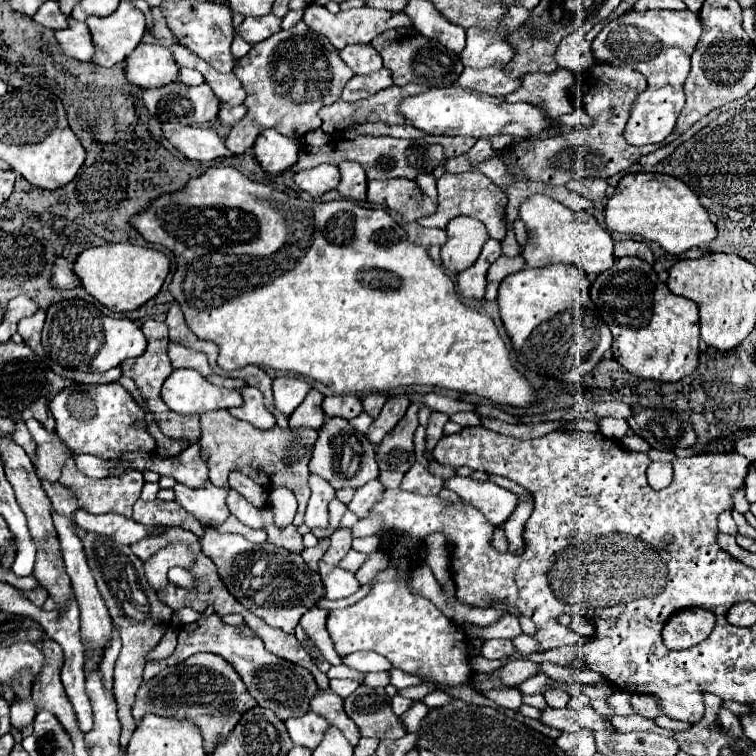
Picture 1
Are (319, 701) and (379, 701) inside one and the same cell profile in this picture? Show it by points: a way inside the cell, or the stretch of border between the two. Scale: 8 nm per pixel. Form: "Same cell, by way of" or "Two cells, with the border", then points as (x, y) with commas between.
Two cells, with the border (343, 700), (344, 709), (350, 716), (350, 719), (358, 726), (361, 737)

